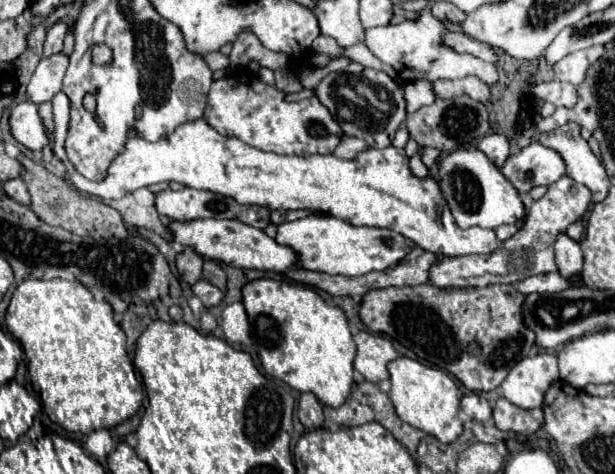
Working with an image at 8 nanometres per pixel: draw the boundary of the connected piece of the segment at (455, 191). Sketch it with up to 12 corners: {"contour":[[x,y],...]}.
{"contour":[[459,148],[437,178],[461,228],[517,224],[519,192],[479,150]]}

